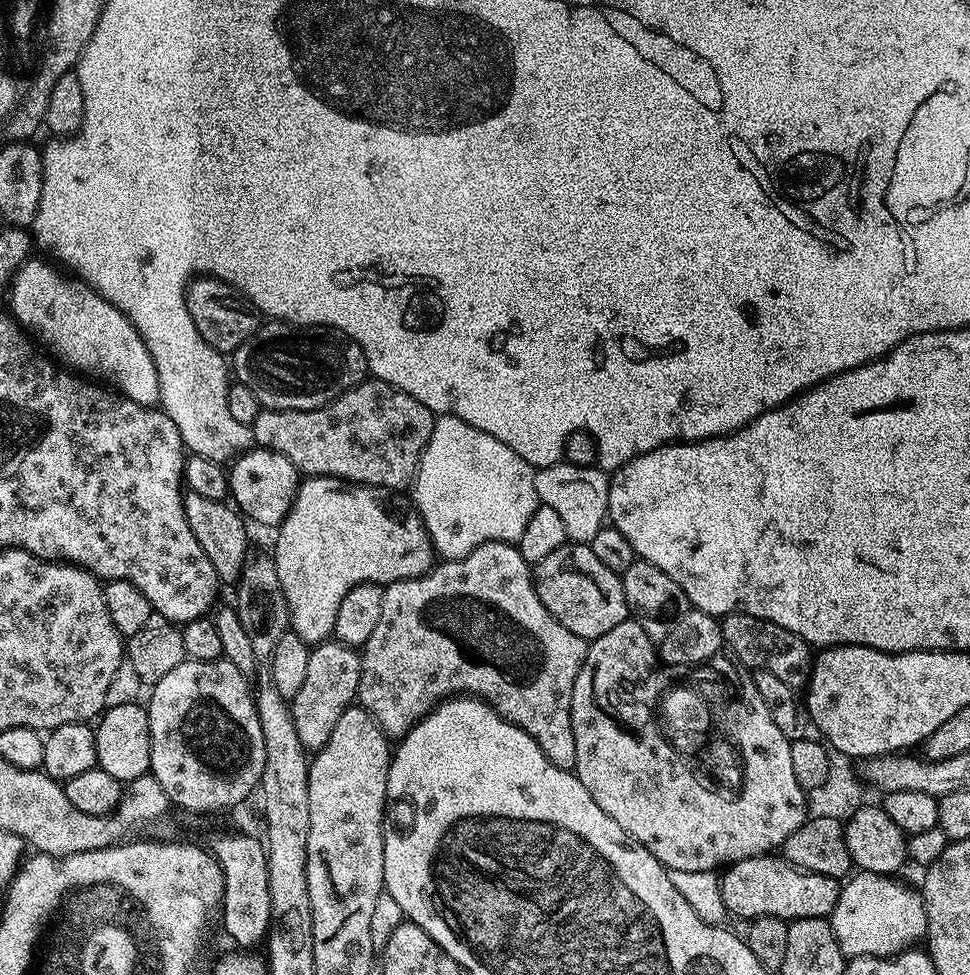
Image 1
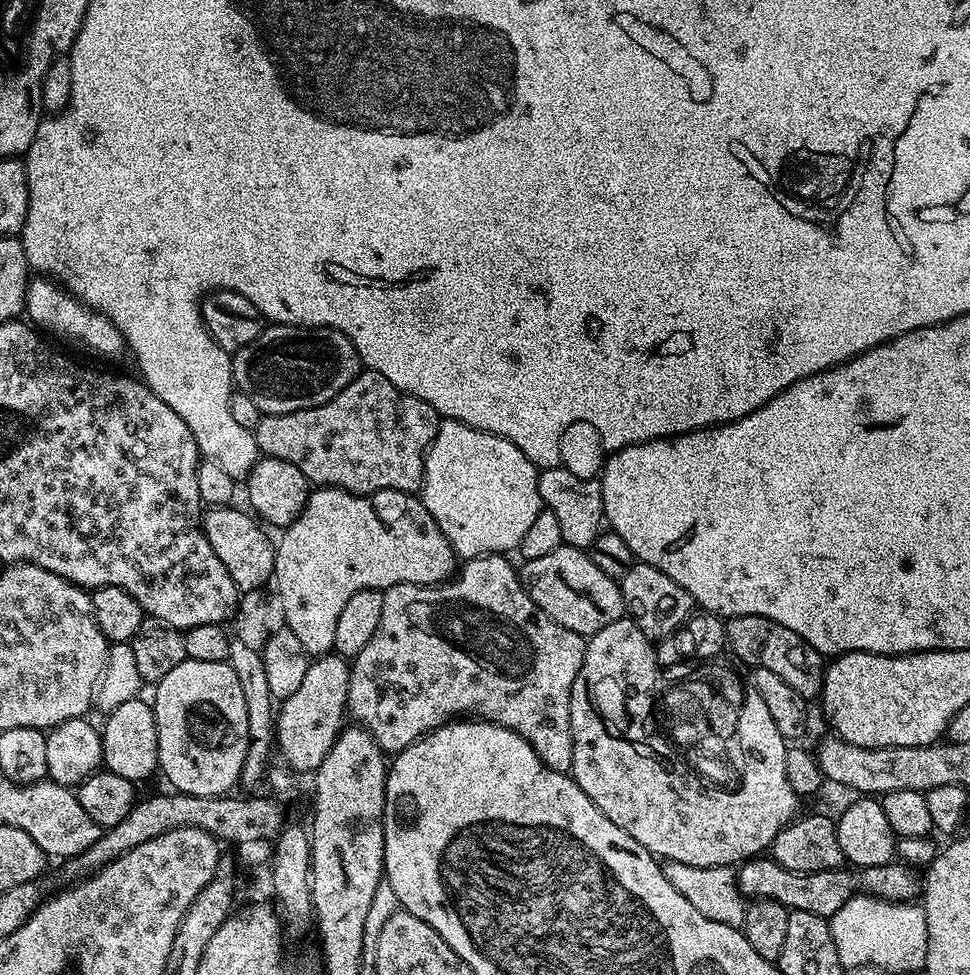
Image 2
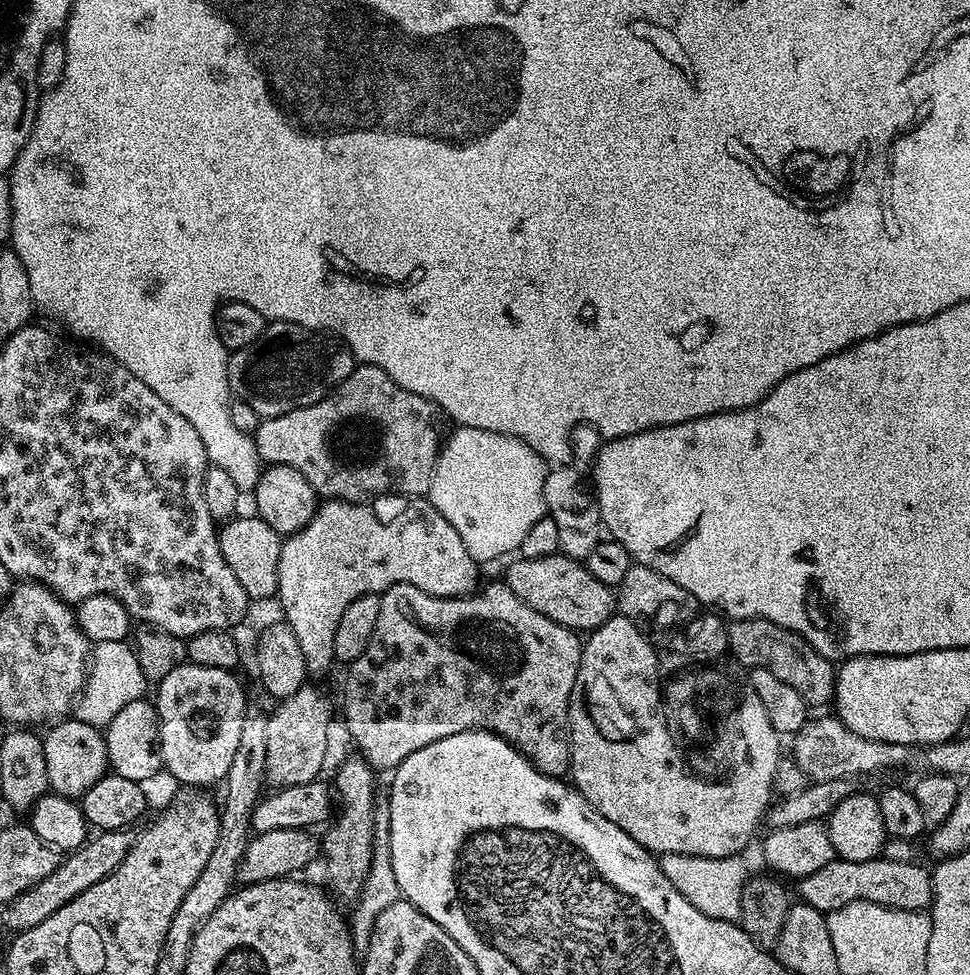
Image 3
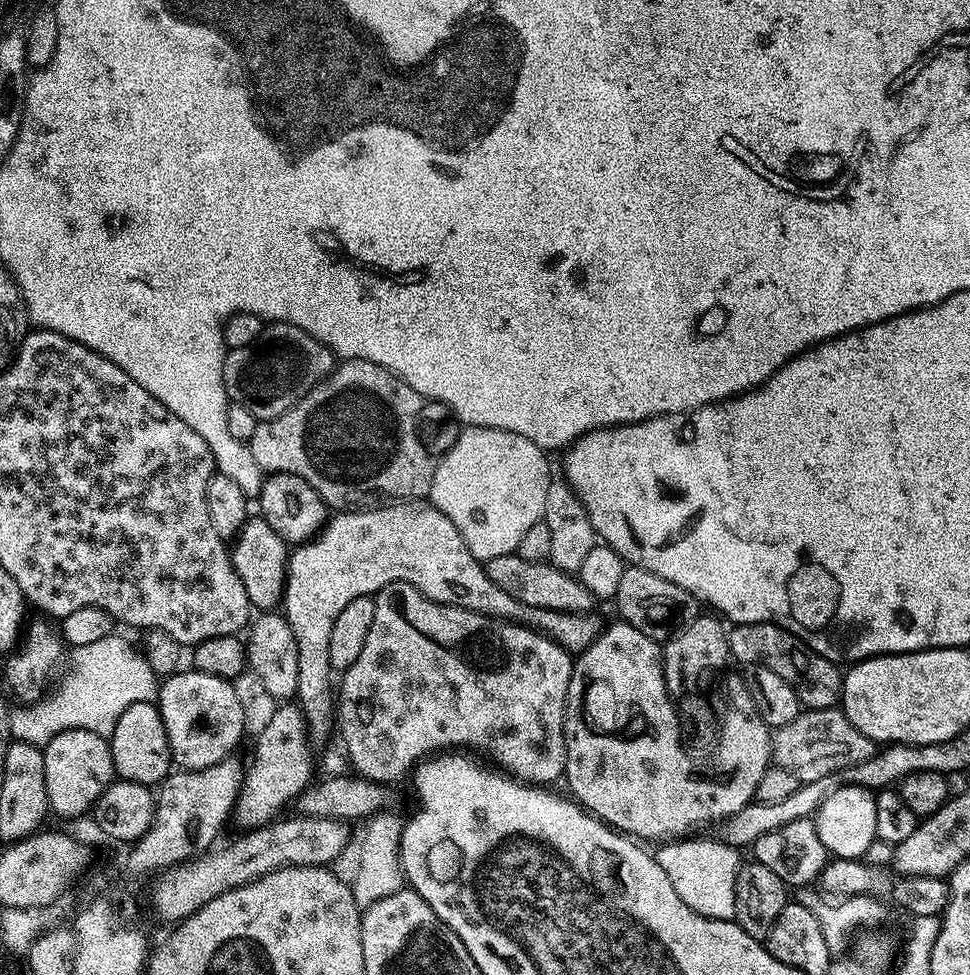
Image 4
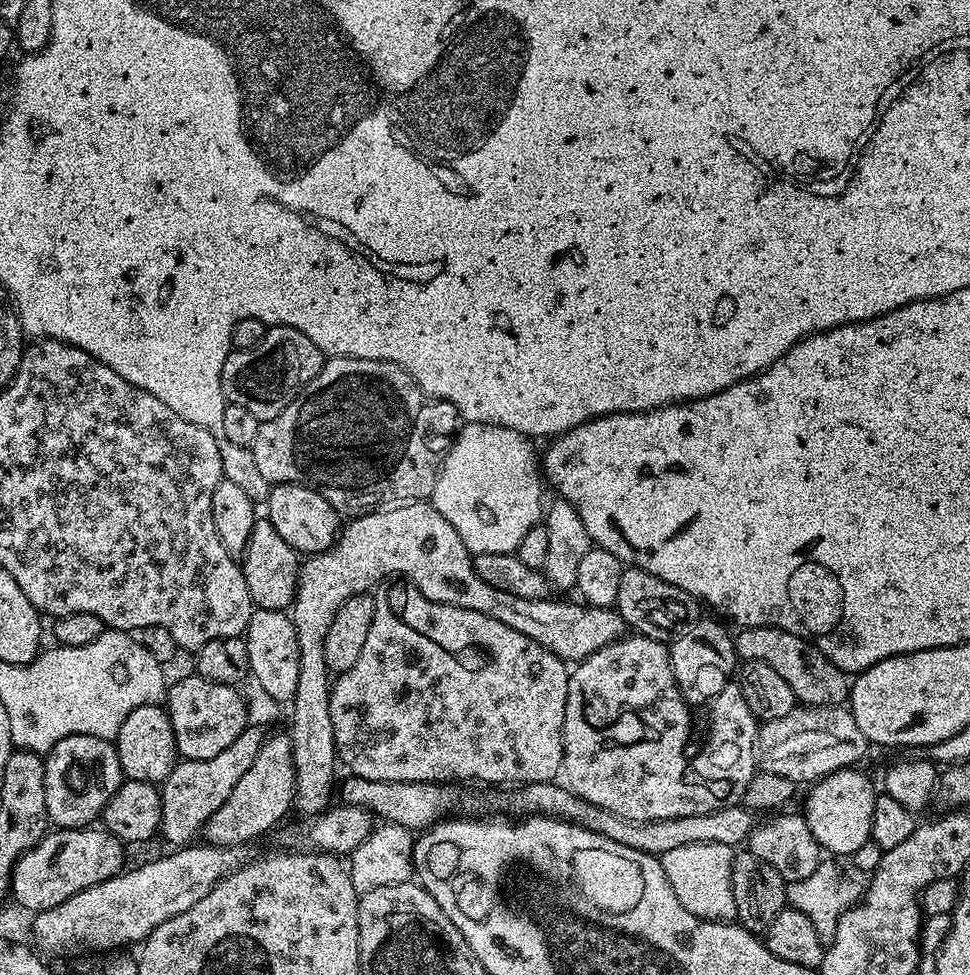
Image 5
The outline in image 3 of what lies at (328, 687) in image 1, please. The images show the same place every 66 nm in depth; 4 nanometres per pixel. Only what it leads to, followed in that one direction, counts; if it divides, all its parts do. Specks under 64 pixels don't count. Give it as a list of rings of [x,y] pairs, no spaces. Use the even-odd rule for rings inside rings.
[[[305,686],[275,705],[266,722],[266,770],[269,785],[285,788],[317,779],[328,756],[328,727],[332,724],[332,704],[324,692]]]

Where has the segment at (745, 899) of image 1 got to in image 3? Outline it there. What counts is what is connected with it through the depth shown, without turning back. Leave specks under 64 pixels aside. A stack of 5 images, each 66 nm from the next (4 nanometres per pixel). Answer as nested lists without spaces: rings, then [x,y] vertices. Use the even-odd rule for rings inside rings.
[[[834,858],[822,870],[803,876],[798,882],[799,899],[825,914],[837,912],[850,902],[865,900],[894,910],[922,912],[932,907],[932,873],[920,862],[890,862],[883,858],[850,862]]]

